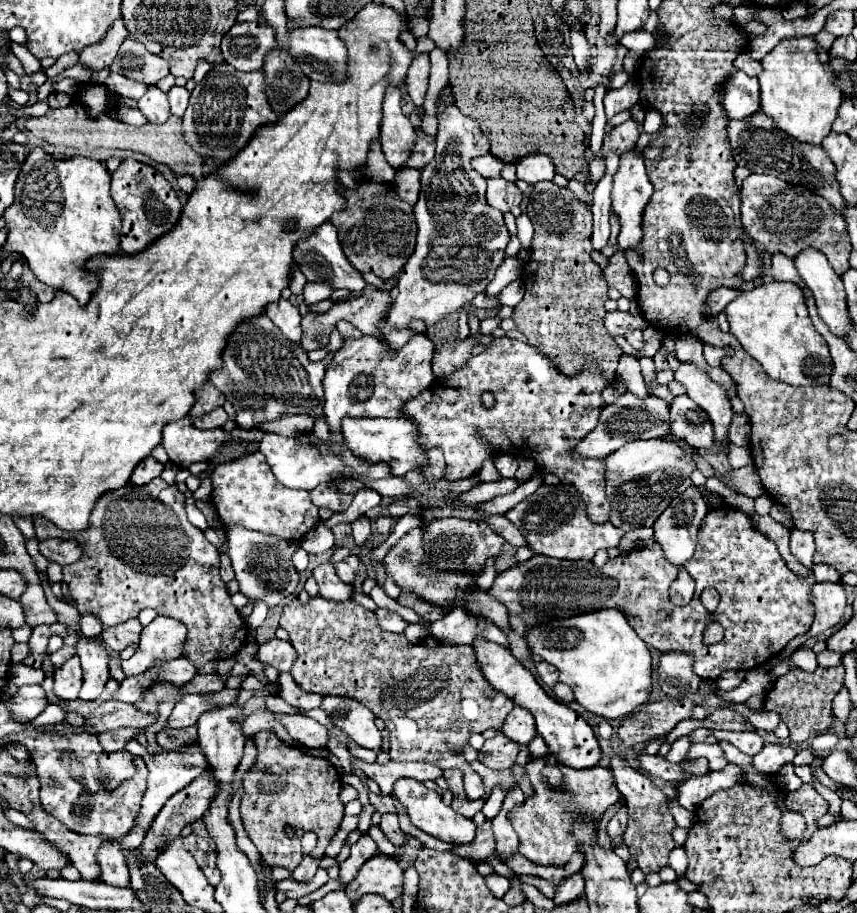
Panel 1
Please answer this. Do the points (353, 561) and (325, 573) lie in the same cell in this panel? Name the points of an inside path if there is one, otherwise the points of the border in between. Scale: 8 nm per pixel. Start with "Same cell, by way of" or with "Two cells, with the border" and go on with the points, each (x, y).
Two cells, with the border (334, 565), (337, 576), (339, 576), (339, 578), (343, 580), (343, 582), (352, 585)

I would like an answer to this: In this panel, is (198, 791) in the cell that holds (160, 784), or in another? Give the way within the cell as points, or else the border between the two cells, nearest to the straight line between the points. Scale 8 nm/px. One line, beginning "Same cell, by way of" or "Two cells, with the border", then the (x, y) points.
Two cells, with the border (152, 823), (171, 796), (180, 792), (185, 786), (192, 784), (193, 780), (196, 780), (201, 774), (208, 771)

